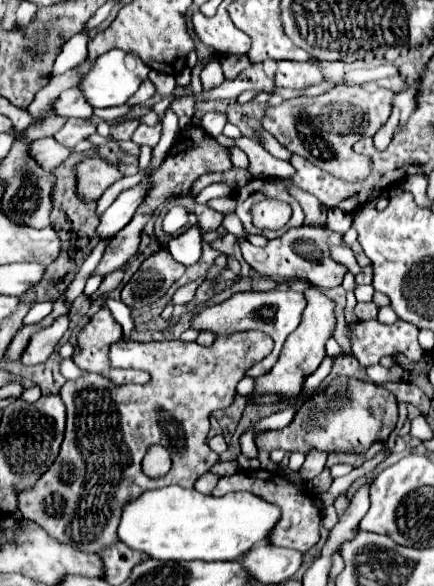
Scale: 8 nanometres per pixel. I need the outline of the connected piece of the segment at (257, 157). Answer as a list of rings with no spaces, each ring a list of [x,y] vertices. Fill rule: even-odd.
[[[224,135],[216,137],[218,143],[222,143],[224,147],[230,145],[238,145],[246,155],[248,155],[248,171],[252,177],[290,177],[294,173],[294,167],[288,161],[276,159],[272,157],[254,137],[242,137],[242,139],[226,139]]]

